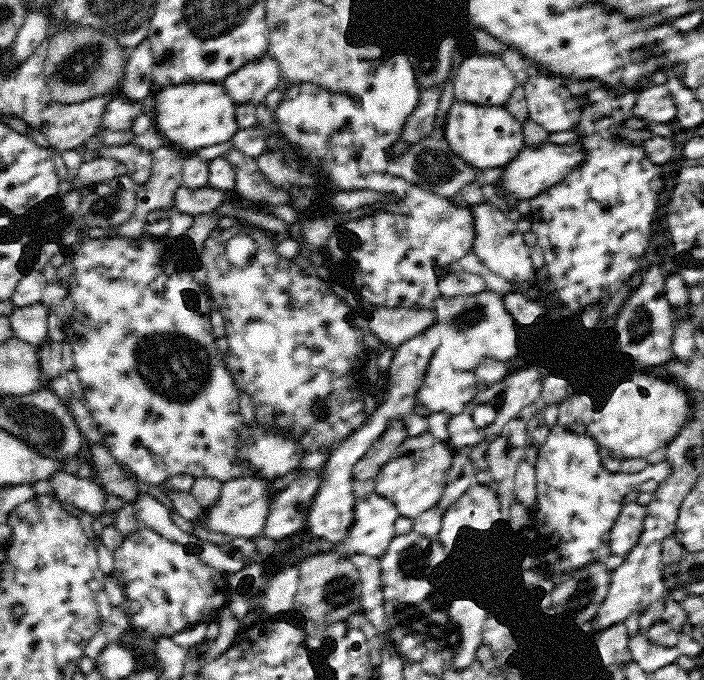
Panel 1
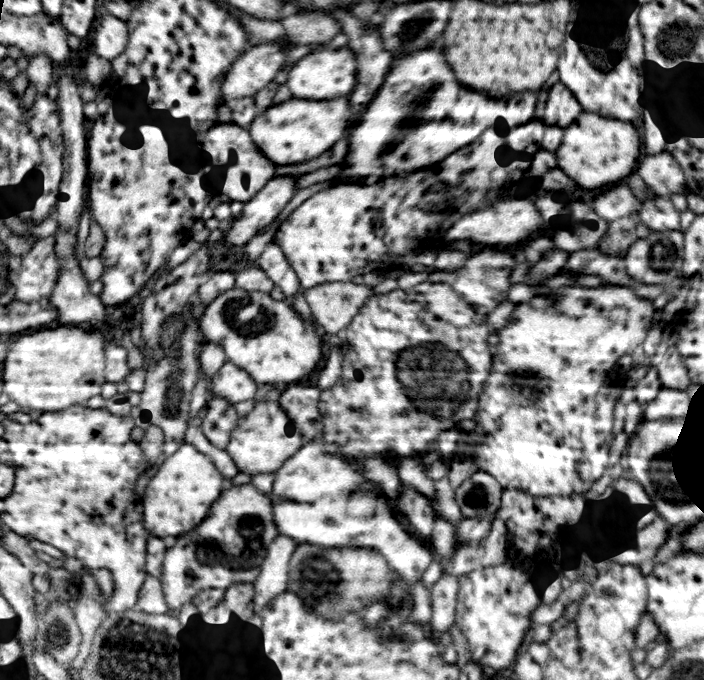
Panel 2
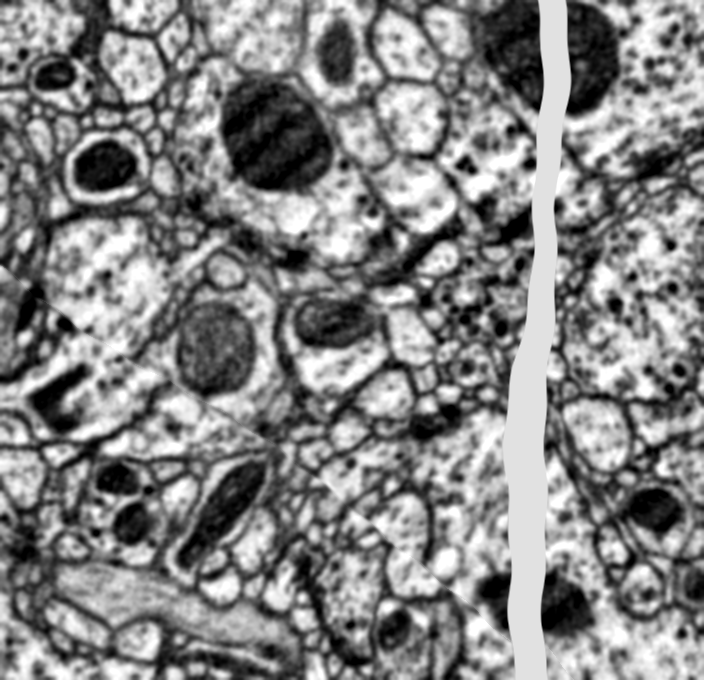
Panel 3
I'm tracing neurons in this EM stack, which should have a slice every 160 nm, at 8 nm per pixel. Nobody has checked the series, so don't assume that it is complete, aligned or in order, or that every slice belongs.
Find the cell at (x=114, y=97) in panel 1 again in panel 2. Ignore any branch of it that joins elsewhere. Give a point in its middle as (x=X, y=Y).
(x=662, y=175)

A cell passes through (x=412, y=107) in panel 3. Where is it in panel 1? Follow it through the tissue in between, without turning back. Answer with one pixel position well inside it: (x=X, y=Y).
(x=486, y=136)

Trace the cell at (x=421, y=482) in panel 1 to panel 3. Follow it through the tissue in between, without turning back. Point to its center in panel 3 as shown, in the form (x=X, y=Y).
(x=388, y=398)

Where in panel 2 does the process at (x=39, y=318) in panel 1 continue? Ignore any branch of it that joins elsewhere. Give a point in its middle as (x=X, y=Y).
(x=668, y=403)

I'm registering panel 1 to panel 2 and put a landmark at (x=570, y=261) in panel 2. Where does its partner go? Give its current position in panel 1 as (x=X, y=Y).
(x=174, y=226)

